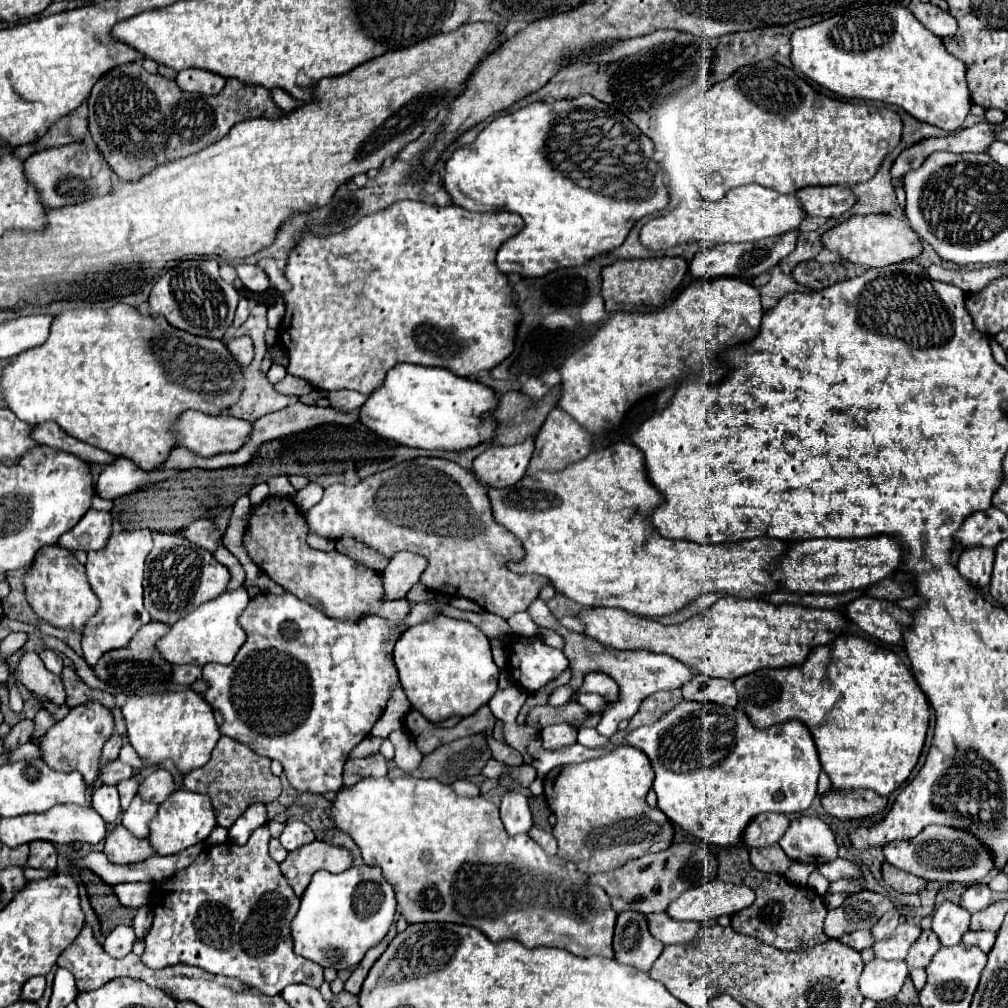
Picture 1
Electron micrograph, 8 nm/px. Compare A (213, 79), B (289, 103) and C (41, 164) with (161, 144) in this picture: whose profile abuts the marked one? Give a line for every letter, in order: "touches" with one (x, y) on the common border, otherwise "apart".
A: touches (197, 92)
B: touches (276, 103)
C: touches (102, 156)

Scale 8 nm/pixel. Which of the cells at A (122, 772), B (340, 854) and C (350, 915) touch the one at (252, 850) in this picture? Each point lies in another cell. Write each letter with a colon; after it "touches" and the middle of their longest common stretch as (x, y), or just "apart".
A: apart
B: touches (287, 882)
C: touches (292, 943)

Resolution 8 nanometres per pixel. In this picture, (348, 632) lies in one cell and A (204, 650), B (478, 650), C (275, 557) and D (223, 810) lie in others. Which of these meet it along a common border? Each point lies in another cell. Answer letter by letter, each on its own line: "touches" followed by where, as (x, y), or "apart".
A: touches (243, 642)
B: touches (396, 669)
C: touches (338, 619)
D: touches (246, 746)

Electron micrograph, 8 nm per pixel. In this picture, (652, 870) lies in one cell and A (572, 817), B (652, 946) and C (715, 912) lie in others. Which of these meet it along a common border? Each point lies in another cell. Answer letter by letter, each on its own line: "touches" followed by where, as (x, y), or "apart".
A: touches (631, 859)
B: touches (633, 911)
C: touches (688, 889)

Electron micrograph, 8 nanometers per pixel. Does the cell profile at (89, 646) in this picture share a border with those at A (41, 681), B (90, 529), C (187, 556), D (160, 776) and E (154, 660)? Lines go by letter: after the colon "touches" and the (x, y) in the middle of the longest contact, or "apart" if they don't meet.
A: apart
B: touches (102, 547)
C: touches (144, 579)
D: apart
E: touches (125, 644)

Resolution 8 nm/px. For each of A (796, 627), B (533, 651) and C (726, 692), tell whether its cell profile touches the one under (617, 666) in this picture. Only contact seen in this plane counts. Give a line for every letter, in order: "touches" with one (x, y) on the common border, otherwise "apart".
A: touches (636, 649)
B: touches (565, 657)
C: touches (688, 682)

